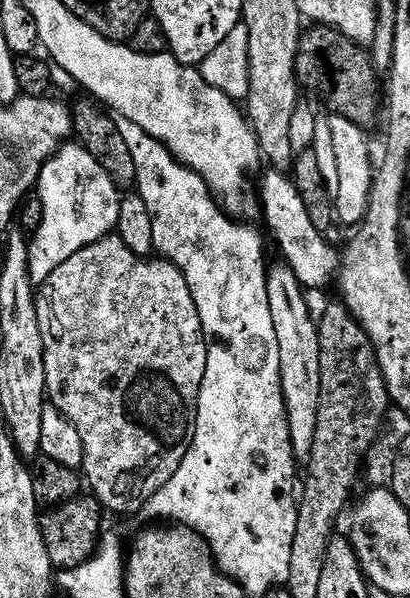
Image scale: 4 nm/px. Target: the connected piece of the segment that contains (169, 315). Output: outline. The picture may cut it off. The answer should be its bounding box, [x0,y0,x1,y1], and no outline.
[37,236,209,507]

